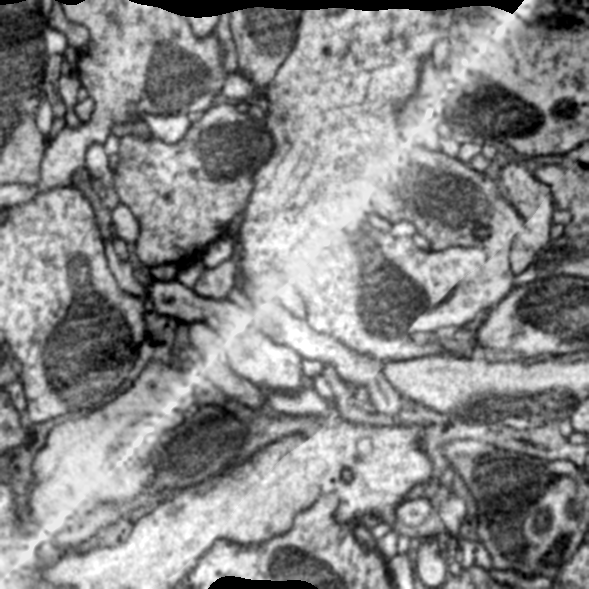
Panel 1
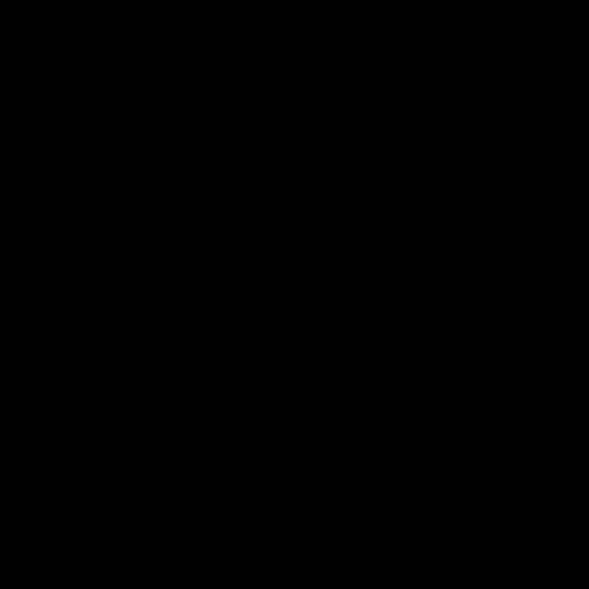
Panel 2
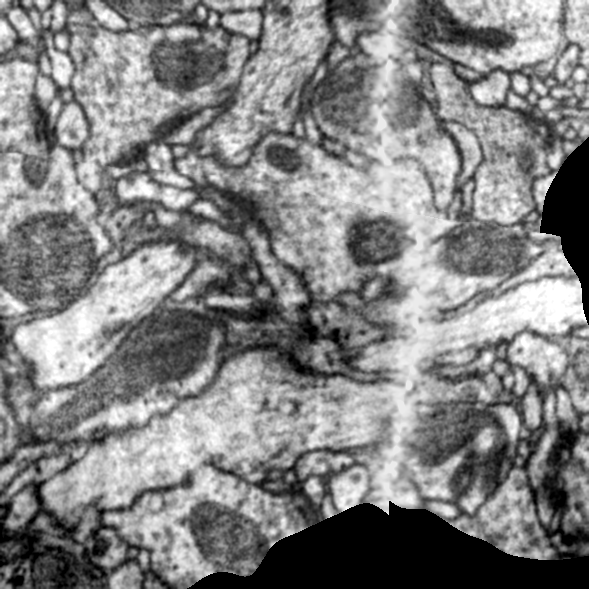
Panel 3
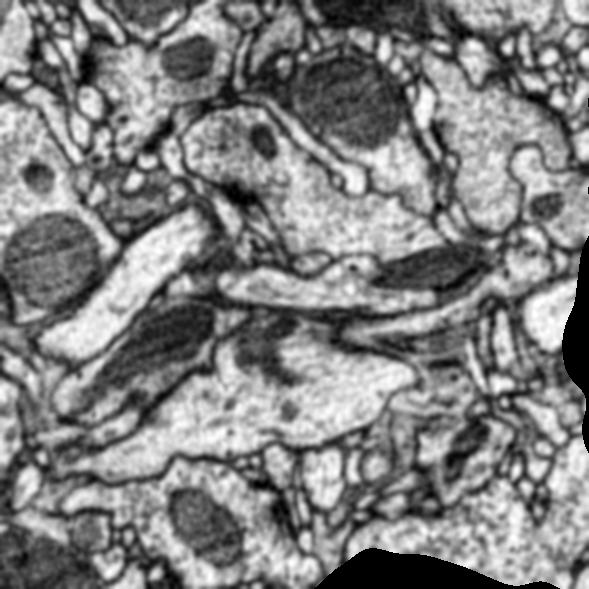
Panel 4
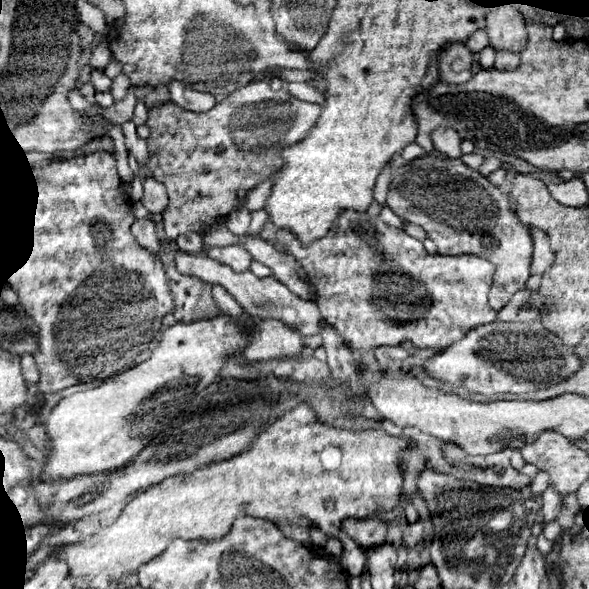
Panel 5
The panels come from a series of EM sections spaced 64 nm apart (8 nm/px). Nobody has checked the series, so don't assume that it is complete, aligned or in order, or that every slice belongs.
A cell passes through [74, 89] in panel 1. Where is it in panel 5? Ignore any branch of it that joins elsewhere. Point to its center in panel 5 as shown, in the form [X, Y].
[101, 82]

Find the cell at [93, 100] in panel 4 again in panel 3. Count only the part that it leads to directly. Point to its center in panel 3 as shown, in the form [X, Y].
[63, 68]

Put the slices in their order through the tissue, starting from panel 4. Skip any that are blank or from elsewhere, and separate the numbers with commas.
4, 3, 5, 1

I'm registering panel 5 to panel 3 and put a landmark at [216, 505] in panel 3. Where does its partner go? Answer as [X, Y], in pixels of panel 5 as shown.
[244, 550]

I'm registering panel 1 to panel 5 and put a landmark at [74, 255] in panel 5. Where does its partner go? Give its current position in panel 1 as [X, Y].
[50, 291]

